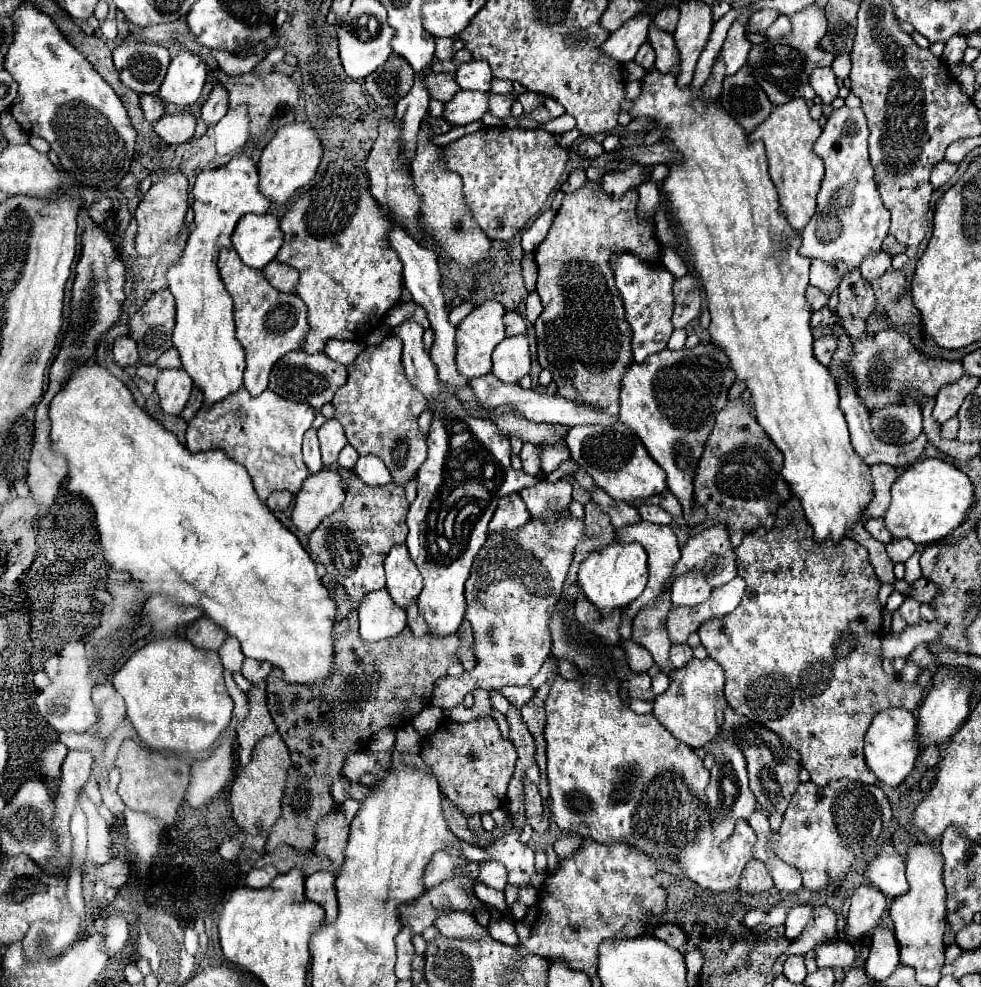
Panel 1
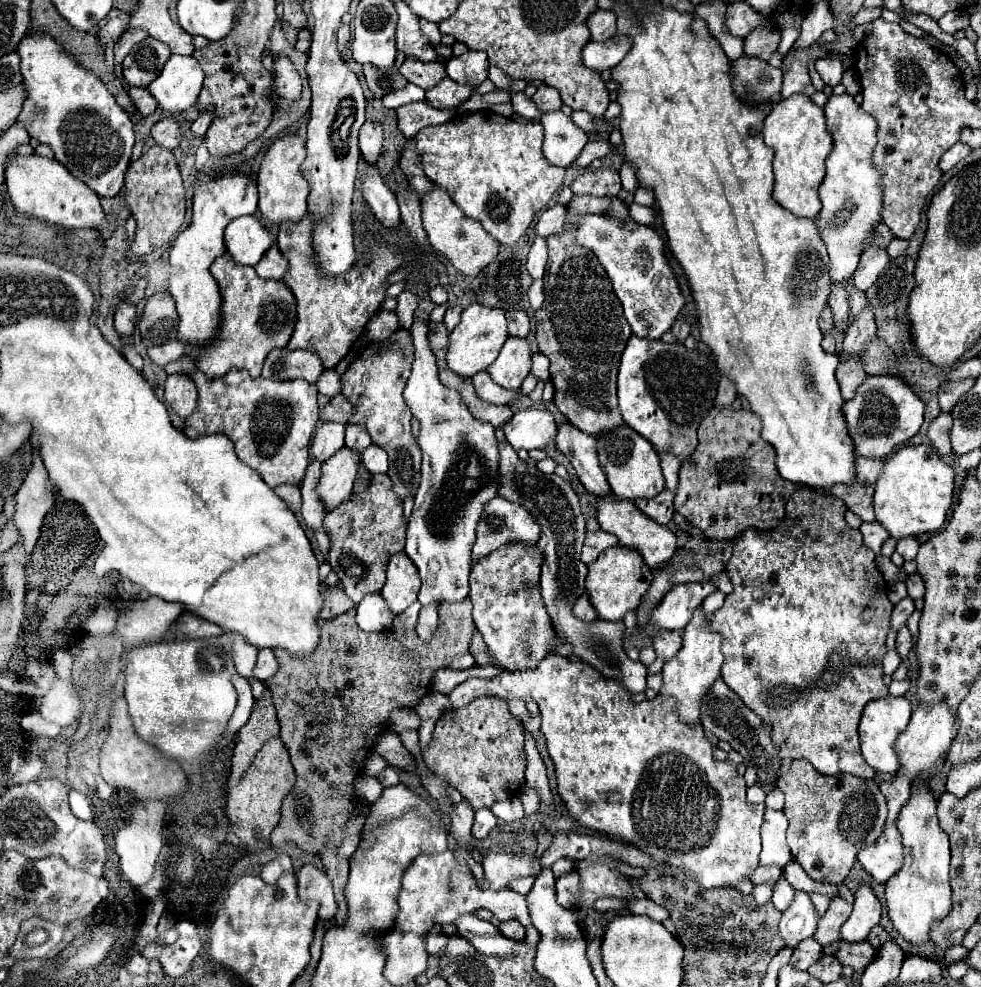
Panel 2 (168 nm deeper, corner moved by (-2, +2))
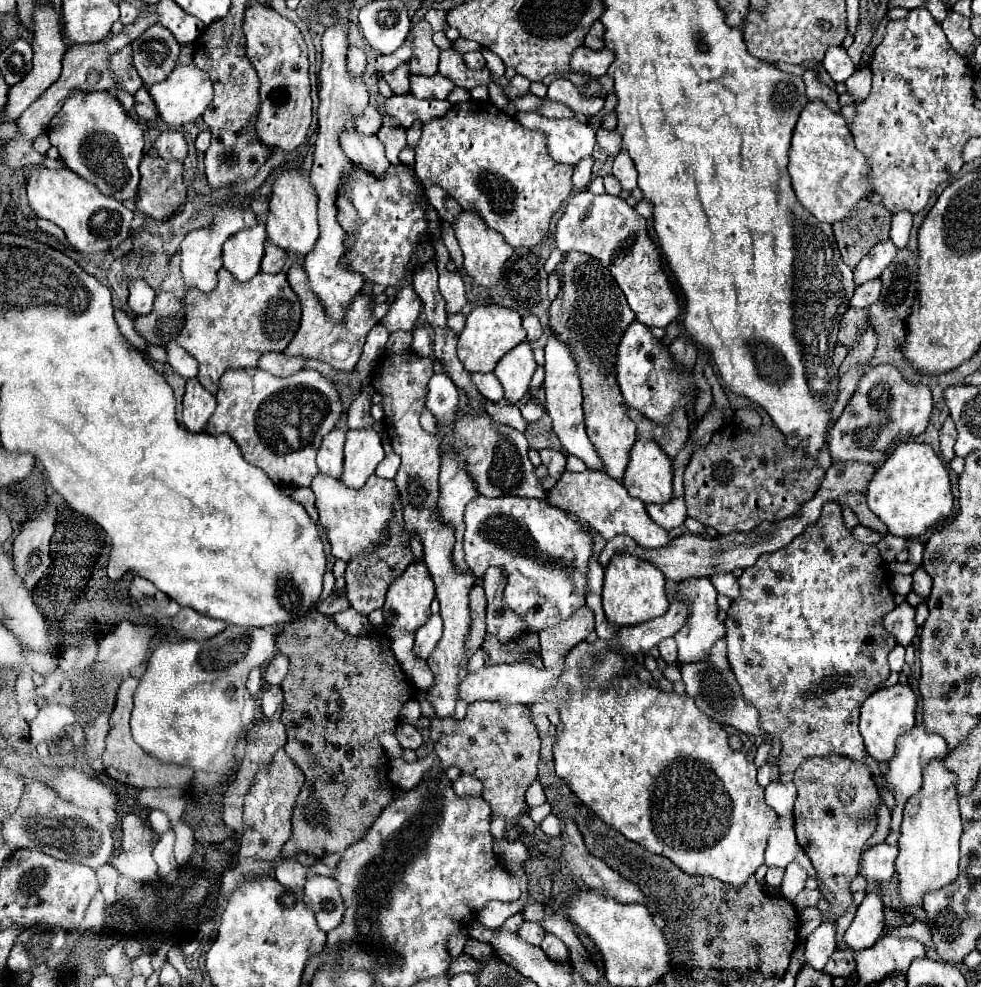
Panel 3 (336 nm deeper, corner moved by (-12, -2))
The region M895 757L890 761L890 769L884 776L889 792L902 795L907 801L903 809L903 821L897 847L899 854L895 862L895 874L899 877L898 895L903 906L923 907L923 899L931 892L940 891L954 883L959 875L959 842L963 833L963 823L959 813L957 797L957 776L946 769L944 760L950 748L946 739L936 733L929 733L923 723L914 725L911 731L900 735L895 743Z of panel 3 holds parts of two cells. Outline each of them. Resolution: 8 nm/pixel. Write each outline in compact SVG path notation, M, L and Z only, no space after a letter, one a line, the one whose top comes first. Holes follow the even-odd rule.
M923 723L914 725L911 731L900 735L895 743L895 757L890 761L890 769L884 776L884 783L887 784L889 792L892 794L902 795L905 799L909 799L912 795L917 795L921 791L921 783L923 782L923 770L932 761L943 761L949 755L950 748L946 739L936 733L929 733Z
M932 761L923 770L921 791L907 799L903 809L903 821L897 847L899 854L895 862L895 874L899 877L898 895L903 906L923 907L923 899L931 892L940 891L954 883L959 875L959 842L963 823L959 813L957 776L946 769L943 761Z

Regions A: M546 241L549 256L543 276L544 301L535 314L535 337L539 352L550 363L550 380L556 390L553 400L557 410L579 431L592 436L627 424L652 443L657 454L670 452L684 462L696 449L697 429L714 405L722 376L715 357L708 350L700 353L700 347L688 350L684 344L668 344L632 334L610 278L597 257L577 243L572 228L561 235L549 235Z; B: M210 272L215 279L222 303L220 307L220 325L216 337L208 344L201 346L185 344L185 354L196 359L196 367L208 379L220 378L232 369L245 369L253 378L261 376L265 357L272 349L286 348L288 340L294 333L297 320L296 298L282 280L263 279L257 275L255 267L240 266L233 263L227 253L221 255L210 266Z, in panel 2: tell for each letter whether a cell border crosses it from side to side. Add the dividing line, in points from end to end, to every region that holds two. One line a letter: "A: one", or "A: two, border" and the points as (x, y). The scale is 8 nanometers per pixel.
A: two, border (632, 335), (624, 343), (616, 368), (616, 398), (625, 423)
B: one

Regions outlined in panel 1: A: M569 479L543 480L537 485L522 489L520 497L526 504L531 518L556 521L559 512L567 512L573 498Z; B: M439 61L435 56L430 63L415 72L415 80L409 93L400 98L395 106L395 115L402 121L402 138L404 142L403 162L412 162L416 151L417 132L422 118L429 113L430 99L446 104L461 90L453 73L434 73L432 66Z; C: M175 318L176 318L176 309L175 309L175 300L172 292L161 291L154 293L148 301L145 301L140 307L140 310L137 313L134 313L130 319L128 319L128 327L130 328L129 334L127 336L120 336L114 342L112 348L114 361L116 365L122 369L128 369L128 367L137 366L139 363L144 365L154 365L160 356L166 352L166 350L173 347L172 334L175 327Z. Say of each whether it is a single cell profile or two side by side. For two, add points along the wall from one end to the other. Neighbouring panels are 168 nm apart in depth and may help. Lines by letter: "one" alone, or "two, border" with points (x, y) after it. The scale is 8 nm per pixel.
A: one
B: two, border (431, 71), (423, 78), (423, 83), (427, 88), (430, 98)
C: two, border (128, 334), (136, 345), (140, 362)

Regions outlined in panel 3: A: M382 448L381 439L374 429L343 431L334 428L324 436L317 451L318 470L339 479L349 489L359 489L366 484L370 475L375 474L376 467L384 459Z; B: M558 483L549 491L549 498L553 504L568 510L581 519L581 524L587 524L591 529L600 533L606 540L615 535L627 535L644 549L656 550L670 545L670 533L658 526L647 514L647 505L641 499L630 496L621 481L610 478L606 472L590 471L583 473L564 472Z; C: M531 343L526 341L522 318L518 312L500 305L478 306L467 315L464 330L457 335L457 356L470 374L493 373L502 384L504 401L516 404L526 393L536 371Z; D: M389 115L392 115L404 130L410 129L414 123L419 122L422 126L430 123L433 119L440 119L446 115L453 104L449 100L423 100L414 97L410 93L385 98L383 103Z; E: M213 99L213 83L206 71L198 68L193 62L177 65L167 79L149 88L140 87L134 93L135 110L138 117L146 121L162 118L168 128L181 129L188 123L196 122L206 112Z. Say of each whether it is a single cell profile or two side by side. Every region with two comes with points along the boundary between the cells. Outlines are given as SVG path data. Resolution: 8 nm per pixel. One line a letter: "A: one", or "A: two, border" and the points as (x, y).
A: two, border (347, 431), (342, 452), (342, 473), (339, 478)
B: one
C: two, border (525, 340), (511, 349), (496, 364), (493, 372)
D: one
E: two, border (148, 88), (147, 90), (159, 117)

